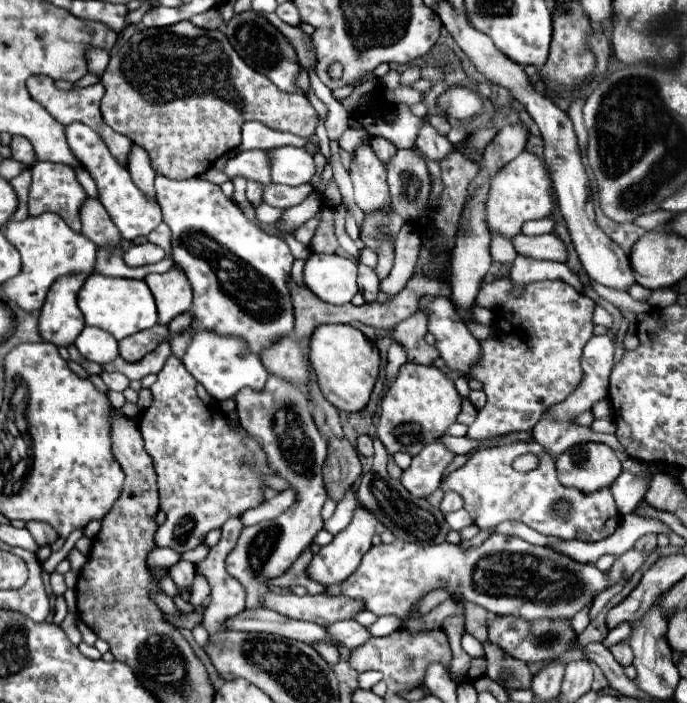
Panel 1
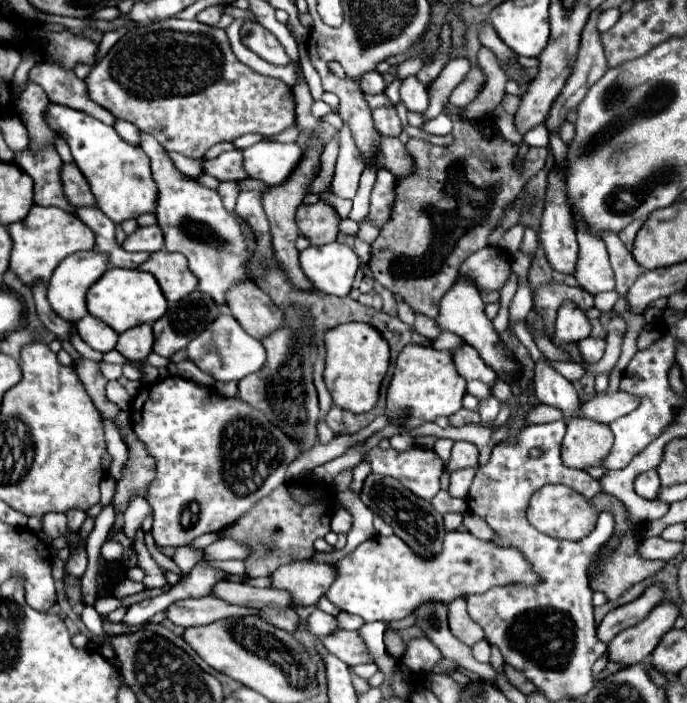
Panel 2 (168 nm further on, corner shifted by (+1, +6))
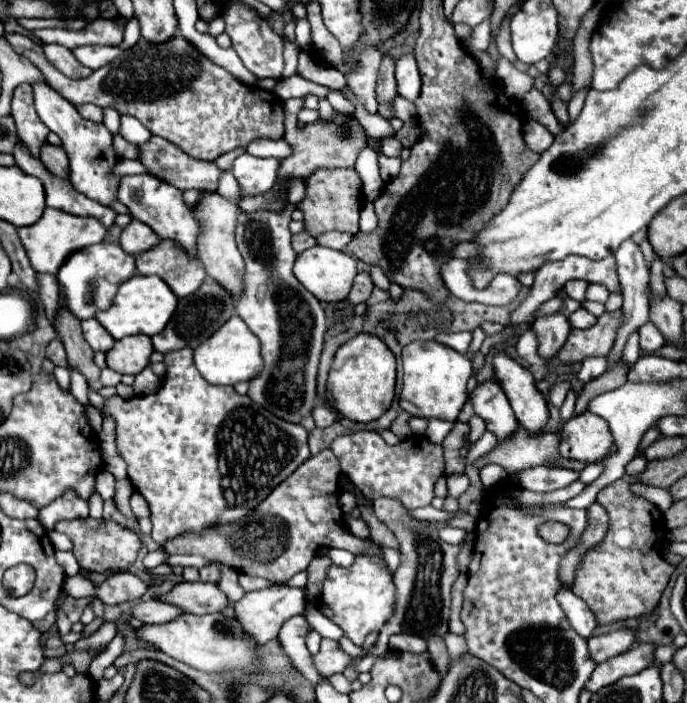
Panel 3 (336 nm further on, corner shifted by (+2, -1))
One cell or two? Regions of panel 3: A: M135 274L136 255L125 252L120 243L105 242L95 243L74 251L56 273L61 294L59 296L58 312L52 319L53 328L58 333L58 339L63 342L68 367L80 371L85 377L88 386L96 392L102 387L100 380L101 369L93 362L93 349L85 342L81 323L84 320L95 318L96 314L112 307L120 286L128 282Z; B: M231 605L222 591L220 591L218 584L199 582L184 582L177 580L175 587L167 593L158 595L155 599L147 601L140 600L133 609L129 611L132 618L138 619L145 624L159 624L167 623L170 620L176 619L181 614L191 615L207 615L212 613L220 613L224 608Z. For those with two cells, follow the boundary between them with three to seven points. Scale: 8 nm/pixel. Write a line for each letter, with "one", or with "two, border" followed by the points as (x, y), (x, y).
A: two, border (61, 292), (65, 297), (65, 306), (81, 321)
B: two, border (156, 599), (160, 602), (172, 604), (182, 613)

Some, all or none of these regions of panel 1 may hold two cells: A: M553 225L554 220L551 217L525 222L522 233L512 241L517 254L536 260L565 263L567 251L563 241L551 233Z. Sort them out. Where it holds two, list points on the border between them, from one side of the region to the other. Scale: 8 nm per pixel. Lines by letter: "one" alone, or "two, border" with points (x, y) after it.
A: two, border (522, 233), (531, 236), (550, 233)

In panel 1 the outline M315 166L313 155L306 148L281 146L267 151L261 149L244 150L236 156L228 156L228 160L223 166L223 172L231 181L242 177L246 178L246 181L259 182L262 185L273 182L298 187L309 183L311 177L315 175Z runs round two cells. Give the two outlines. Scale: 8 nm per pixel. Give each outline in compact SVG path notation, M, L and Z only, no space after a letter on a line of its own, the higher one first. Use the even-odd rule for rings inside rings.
M281 146L266 151L271 165L271 181L286 186L308 184L315 175L316 164L312 153L306 148Z
M261 149L244 150L236 156L228 156L223 172L231 181L242 177L246 178L246 181L259 182L262 185L272 182L270 162L266 151Z

